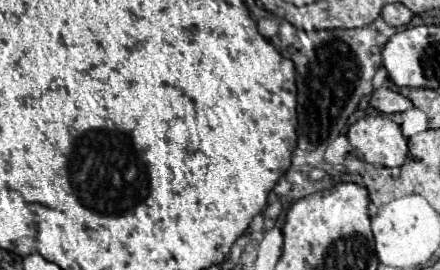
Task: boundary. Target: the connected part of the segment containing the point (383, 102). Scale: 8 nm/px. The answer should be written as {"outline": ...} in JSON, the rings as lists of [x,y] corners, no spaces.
{"outline":[[[378,88],[378,90],[374,90],[370,104],[372,104],[376,110],[384,112],[384,114],[406,112],[408,108],[414,106],[414,104],[410,104],[410,98],[402,96],[400,92],[394,92],[394,90],[390,90],[390,88]]]}

